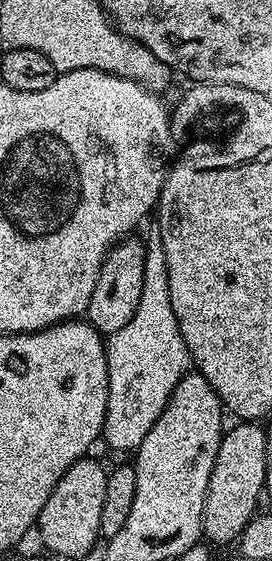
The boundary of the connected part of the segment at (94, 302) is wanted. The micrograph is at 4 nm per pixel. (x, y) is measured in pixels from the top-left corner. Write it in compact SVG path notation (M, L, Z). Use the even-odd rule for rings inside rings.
M129 235L116 242L108 254L104 256L102 267L98 271L98 283L94 283L94 295L90 295L90 303L86 320L102 335L111 335L122 331L134 311L138 311L138 299L142 299L142 279L146 271L145 242Z

